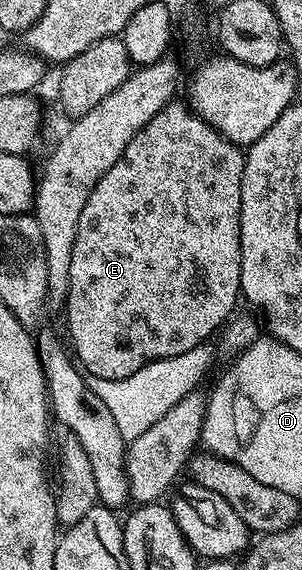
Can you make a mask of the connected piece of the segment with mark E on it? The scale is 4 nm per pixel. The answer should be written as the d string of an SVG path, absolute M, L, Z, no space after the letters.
M172 103L164 107L125 147L121 159L101 175L81 219L77 222L77 240L73 242L73 264L69 267L69 291L65 306L67 333L71 336L70 348L78 364L92 378L100 377L106 381L125 379L133 371L141 371L149 362L181 355L193 347L210 342L211 336L218 334L226 326L229 318L236 312L235 304L240 304L241 294L241 239L239 238L239 220L241 219L241 175L245 153L240 146L226 141L209 123L205 123L186 104Z

